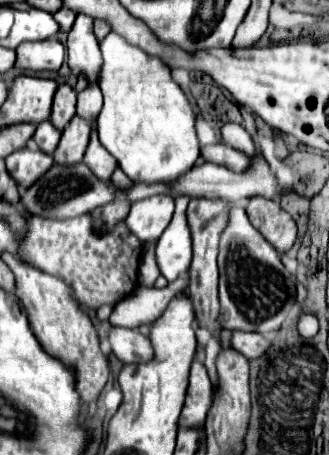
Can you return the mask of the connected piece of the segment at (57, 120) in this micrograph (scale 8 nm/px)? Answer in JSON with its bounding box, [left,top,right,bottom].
[50,84,76,130]

